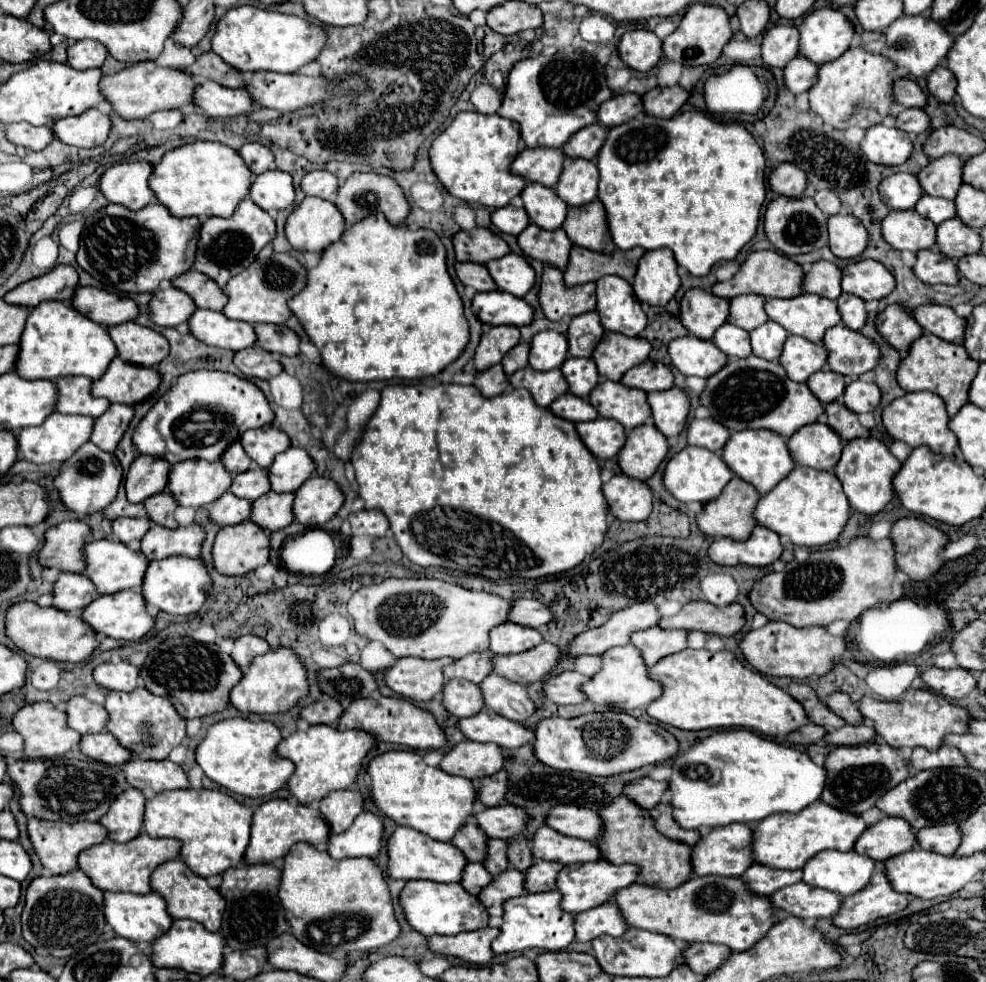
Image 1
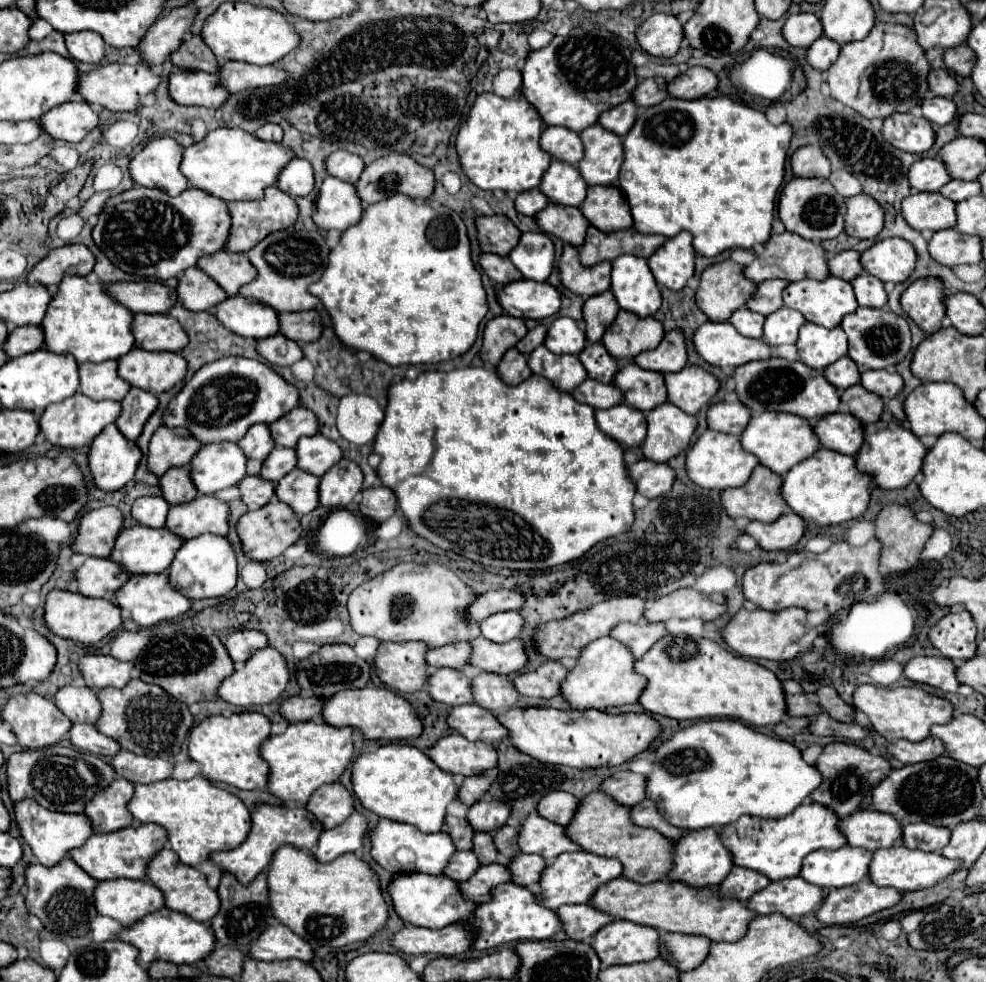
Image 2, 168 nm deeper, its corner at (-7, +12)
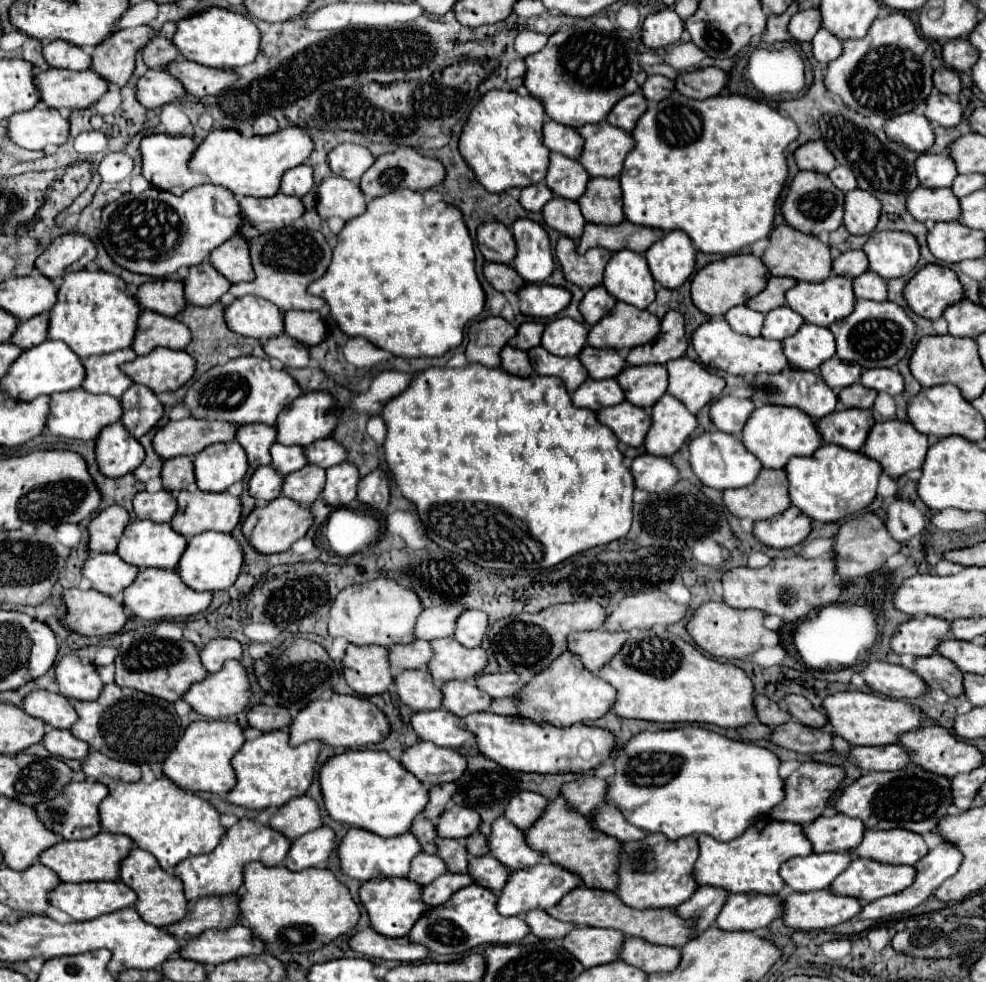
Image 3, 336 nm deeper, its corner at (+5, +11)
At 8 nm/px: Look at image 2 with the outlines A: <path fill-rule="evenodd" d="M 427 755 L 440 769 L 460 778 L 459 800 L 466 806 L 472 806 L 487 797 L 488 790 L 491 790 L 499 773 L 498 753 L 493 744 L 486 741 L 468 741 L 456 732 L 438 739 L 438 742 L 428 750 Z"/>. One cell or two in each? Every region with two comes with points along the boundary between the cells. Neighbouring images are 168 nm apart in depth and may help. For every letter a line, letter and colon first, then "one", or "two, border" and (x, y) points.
A: two, border (496, 767), (493, 766), (478, 774), (472, 774), (460, 779)

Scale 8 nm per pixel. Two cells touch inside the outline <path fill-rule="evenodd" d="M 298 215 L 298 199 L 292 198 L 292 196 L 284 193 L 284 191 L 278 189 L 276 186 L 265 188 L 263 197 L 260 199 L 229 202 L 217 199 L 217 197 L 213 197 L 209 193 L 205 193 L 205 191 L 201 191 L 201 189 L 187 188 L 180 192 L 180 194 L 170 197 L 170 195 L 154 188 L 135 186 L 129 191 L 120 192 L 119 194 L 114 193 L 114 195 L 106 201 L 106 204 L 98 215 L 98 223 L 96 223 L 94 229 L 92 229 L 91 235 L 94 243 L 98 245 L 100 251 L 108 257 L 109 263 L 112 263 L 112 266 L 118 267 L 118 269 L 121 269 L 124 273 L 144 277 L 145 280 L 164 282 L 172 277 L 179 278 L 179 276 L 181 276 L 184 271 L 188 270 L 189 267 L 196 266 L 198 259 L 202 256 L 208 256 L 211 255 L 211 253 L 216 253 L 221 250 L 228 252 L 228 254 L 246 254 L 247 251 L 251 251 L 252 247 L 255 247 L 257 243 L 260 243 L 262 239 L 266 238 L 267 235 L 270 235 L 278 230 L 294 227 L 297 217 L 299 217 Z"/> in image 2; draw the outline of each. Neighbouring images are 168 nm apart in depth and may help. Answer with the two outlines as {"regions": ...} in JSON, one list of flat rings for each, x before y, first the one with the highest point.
{"regions":[[[135,186,129,191,114,193,106,201,91,235,112,266,118,267,124,273,144,277,145,280,164,282,172,277,179,278,189,267,196,266,202,256,223,250,230,227,227,202,201,189,187,188,180,194,170,197,154,188]],[[276,186,265,188,263,197,260,199,229,201,227,202,227,209,231,219,231,227,223,250,228,254,246,254,267,235,294,227,297,217,299,217,298,199,292,198]]]}

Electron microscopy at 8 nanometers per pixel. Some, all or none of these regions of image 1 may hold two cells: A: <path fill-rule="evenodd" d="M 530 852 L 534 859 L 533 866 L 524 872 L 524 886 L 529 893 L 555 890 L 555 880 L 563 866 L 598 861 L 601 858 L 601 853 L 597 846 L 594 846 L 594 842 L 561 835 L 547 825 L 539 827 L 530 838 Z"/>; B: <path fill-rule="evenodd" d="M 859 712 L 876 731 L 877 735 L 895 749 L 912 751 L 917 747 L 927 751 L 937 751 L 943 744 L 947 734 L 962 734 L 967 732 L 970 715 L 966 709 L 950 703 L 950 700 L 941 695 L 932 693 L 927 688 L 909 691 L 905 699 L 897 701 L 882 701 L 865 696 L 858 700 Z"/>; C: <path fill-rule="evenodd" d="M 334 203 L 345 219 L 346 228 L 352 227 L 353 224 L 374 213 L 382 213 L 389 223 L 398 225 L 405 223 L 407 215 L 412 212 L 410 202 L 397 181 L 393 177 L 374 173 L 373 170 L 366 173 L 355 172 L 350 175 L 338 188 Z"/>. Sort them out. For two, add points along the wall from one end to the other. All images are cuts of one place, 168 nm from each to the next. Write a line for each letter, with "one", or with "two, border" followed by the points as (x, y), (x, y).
A: two, border (534, 861), (538, 859), (555, 860), (564, 865)
B: one
C: one

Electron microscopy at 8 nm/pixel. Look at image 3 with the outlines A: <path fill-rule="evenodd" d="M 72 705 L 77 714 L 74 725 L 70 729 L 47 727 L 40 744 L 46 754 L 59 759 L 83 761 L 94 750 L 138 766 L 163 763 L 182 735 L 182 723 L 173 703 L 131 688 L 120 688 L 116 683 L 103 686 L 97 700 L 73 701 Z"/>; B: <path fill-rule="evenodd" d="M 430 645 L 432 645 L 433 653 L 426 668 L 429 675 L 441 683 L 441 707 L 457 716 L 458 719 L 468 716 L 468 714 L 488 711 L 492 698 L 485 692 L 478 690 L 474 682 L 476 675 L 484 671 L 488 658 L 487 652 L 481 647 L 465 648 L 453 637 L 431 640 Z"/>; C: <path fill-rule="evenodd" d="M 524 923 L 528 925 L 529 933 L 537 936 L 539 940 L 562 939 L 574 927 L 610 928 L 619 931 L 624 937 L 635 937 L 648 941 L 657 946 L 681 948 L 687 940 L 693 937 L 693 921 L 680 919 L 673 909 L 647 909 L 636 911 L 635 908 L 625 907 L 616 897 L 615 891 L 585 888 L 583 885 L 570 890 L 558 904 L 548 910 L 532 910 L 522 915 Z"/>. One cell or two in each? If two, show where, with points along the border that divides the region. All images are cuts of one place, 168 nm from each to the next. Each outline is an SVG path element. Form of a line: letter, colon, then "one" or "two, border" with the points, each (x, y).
A: two, border (69, 729), (76, 738), (84, 742), (91, 749)
B: two, border (473, 680), (471, 678), (464, 680), (449, 679), (441, 683)
C: two, border (545, 912), (560, 920), (574, 926)

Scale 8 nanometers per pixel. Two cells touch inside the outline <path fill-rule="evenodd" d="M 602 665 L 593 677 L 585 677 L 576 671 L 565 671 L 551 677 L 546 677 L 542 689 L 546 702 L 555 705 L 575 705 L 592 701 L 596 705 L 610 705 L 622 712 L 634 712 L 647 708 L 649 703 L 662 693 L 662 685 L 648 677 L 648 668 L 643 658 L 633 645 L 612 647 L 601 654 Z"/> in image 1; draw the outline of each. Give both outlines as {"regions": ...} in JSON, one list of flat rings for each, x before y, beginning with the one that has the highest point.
{"regions":[[[633,645,612,647,601,654,601,659,603,661,599,671,593,677,591,676,589,681,581,684,580,690,586,700,592,701,596,705,610,705,617,711,630,713,647,708,649,703,661,695,662,685,649,679,648,668,638,649]],[[565,671,551,677,546,677,542,689,546,702,555,705,575,705,584,703,581,684,589,681,590,677,576,671]]]}

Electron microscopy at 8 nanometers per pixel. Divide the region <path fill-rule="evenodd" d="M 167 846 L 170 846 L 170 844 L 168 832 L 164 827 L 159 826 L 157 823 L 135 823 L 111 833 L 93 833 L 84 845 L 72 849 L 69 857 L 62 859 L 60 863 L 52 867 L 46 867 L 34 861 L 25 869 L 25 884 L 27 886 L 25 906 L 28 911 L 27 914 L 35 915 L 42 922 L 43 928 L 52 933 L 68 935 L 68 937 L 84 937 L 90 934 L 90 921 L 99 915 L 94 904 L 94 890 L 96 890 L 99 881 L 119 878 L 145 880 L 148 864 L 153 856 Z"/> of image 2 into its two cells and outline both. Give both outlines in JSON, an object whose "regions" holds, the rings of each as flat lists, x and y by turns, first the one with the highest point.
{"regions":[[[135,823,111,833,93,833,88,841,70,851,70,859,76,861,80,867,93,879,105,881,112,879,145,880,148,864,153,856,164,847,170,846,168,832,157,823]],[[70,856,52,867,34,861,25,871,27,914,35,915,52,933,77,938,90,934,90,921,99,915,94,904,97,879,89,877]]]}

